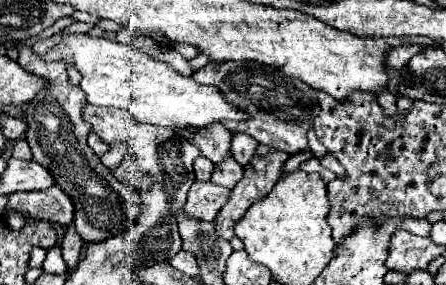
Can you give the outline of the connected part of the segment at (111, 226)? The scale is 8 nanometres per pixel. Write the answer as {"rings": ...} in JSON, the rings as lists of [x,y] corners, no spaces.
{"rings":[[[33,48],[19,50],[21,64],[49,82],[43,96],[37,96],[27,108],[27,142],[33,152],[33,162],[49,170],[55,184],[73,200],[75,206],[75,230],[85,242],[101,242],[113,238],[133,224],[139,216],[139,194],[131,186],[123,186],[107,166],[101,164],[97,154],[87,146],[91,126],[83,120],[83,108],[87,104],[85,92],[67,84],[65,62],[45,62]]]}

